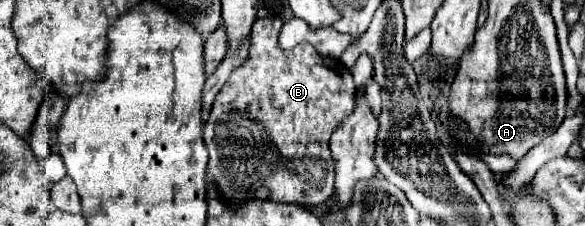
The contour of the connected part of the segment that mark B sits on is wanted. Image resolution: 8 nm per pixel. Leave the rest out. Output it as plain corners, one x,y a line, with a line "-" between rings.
257,19
253,23
249,61
217,93
209,119
205,121
203,139
209,149
207,175
219,185
219,191
231,205
241,205
247,199
273,199
317,207
333,195
335,165
329,151
329,137
343,117
351,113
357,87
341,59
319,55
311,43
299,43
289,51
281,49
281,27
281,19

